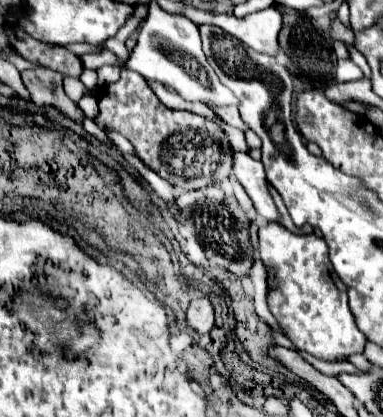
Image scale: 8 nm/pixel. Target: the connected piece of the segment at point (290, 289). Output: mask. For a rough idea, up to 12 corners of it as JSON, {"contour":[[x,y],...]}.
{"contour":[[267,222],[267,302],[299,350],[329,362],[361,354],[325,240]]}

